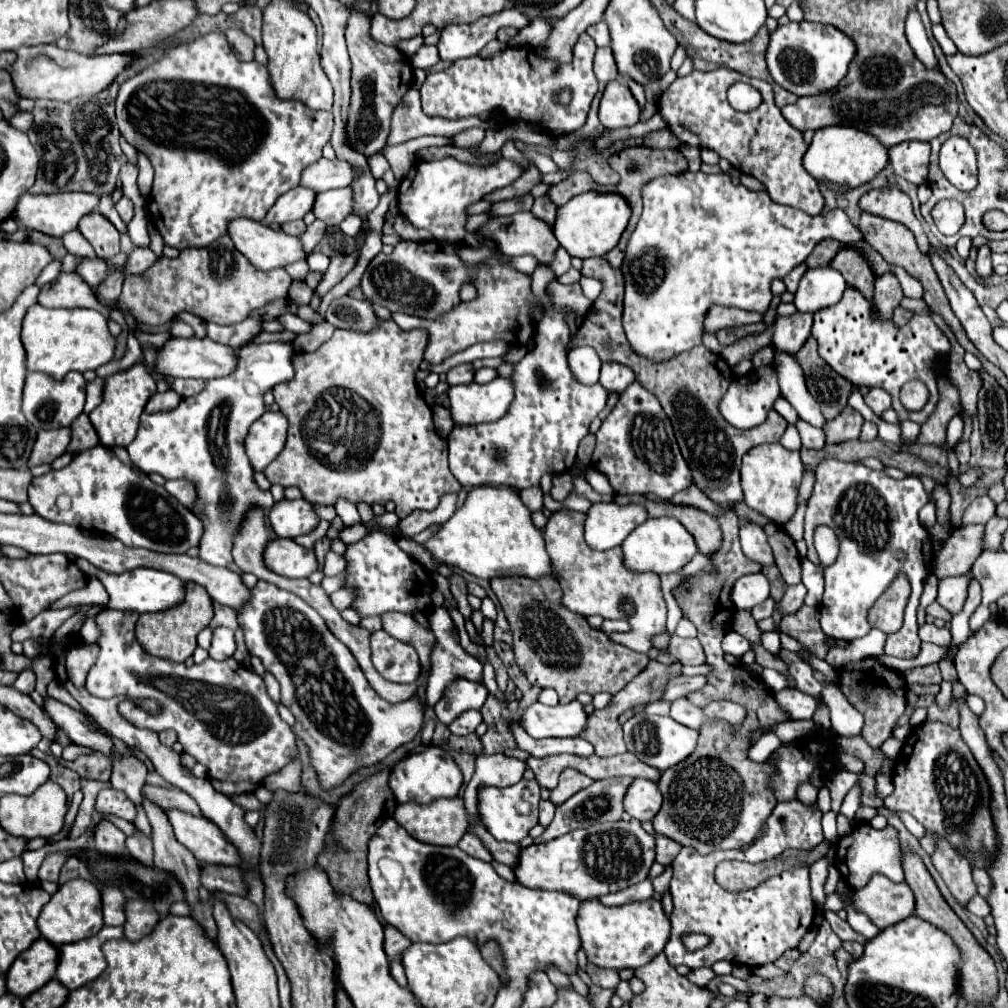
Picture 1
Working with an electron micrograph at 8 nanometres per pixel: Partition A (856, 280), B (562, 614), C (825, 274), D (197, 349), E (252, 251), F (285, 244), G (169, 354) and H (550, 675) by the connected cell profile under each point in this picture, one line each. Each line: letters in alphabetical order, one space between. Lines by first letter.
A
B H
C
D G
E F

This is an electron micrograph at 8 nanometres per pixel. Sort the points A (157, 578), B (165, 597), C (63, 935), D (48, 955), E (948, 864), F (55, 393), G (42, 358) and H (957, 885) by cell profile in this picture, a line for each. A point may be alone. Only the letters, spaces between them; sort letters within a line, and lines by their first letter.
A B
C
D
E H
F
G

